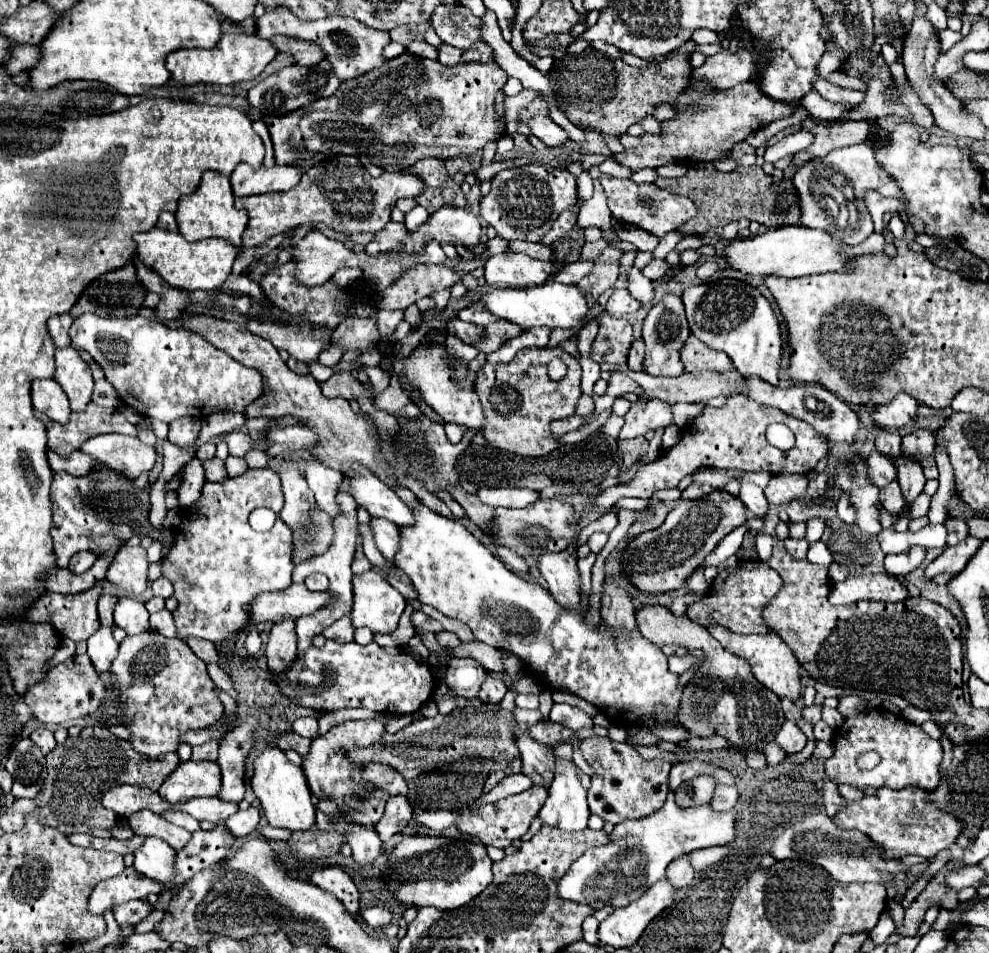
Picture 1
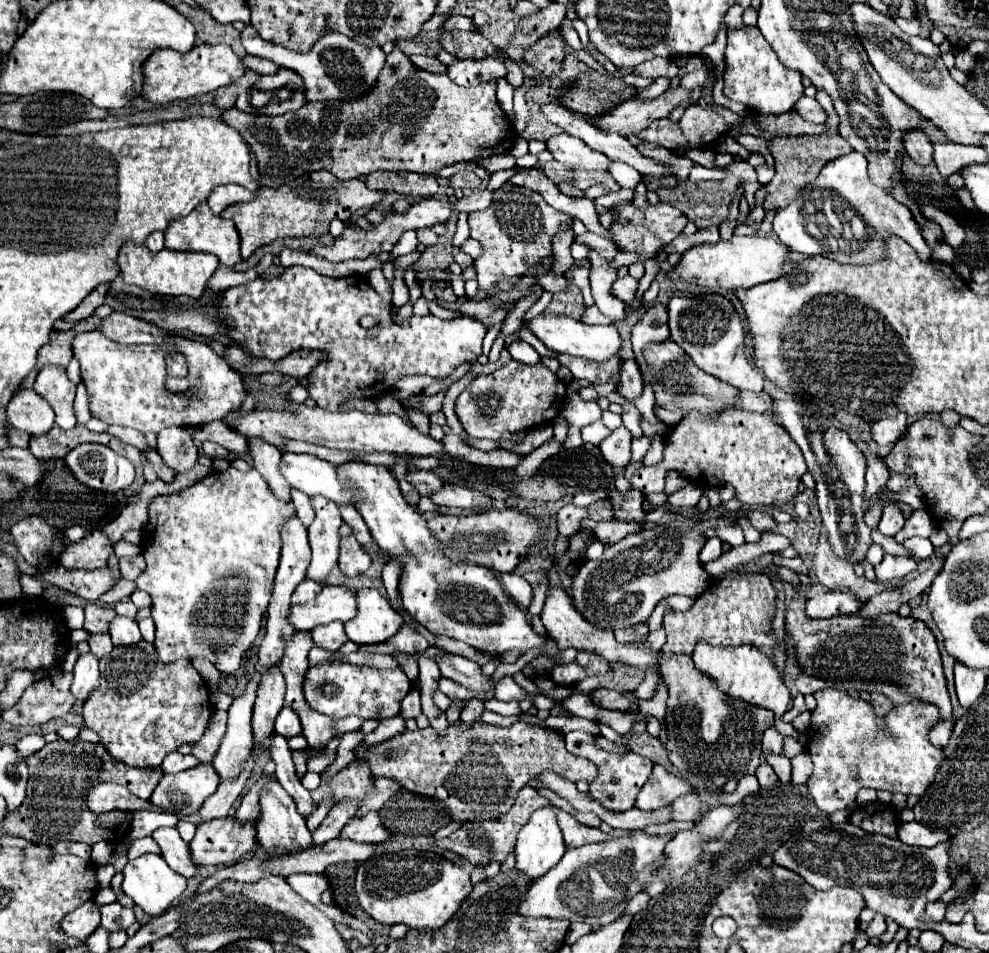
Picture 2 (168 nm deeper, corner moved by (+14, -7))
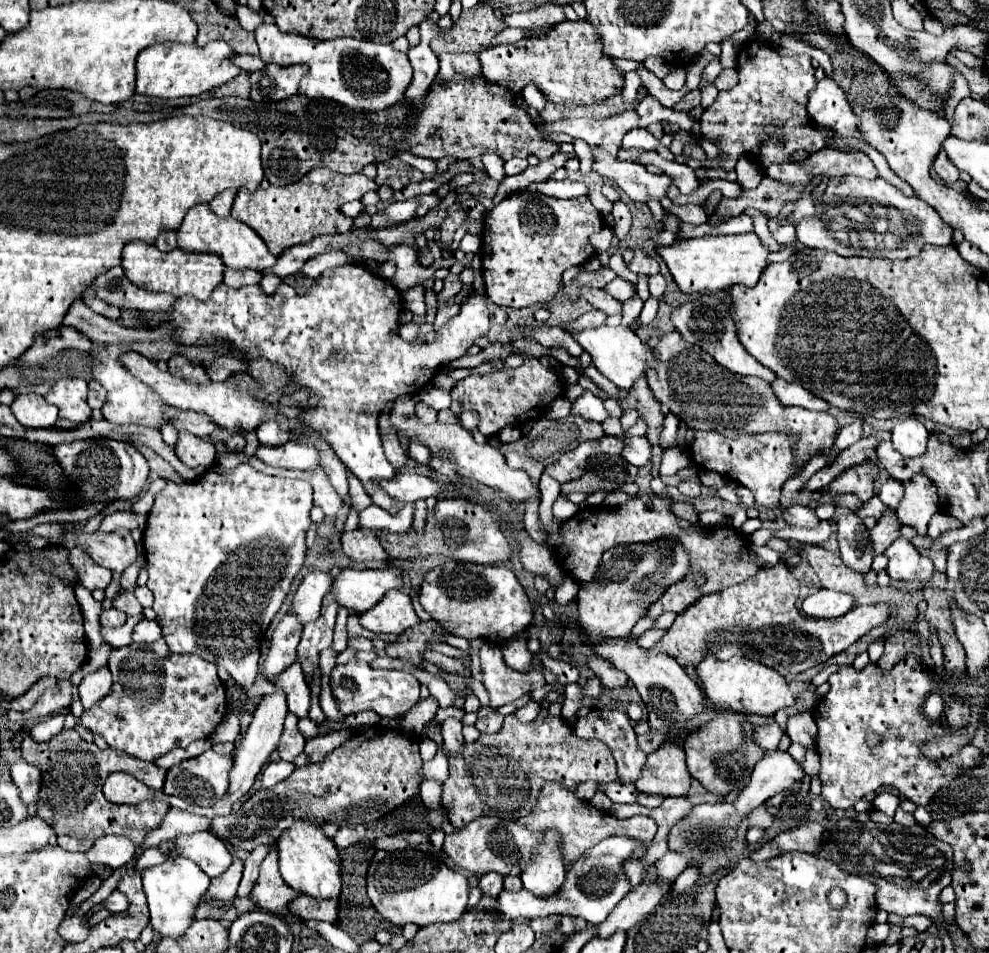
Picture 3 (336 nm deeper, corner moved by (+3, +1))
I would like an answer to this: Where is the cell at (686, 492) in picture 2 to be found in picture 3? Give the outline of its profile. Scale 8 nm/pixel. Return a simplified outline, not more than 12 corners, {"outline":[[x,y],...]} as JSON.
{"outline":[[693,480],[681,482],[677,488],[685,498],[697,498],[701,484]]}

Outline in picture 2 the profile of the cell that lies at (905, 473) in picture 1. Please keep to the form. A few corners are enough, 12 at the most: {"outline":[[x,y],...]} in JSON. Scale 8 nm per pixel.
{"outline":[[894,504],[886,506],[878,524],[880,534],[894,536],[904,516]]}

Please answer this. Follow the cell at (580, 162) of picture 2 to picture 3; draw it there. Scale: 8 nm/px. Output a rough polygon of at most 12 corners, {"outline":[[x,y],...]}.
{"outline":[[593,148],[593,170],[631,200],[659,200],[669,176]]}

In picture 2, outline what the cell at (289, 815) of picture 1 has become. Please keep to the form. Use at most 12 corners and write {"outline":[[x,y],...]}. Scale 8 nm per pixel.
{"outline":[[278,782],[262,794],[258,844],[300,852],[312,844],[304,816]]}

